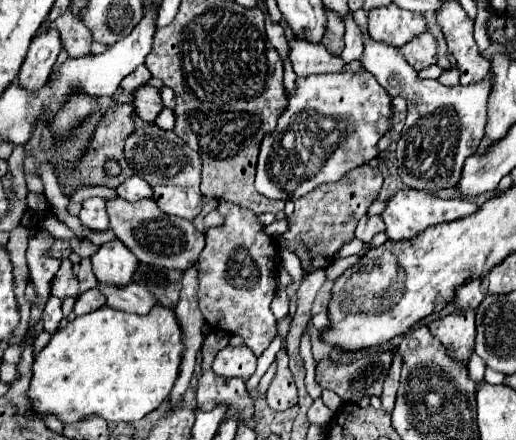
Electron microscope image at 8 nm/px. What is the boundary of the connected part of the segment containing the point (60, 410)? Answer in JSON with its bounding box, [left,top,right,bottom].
[28,304,184,424]

